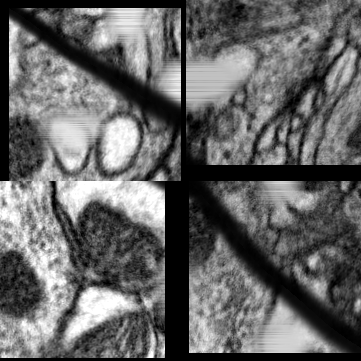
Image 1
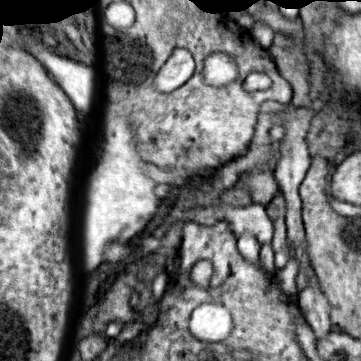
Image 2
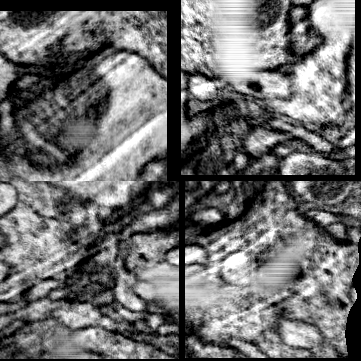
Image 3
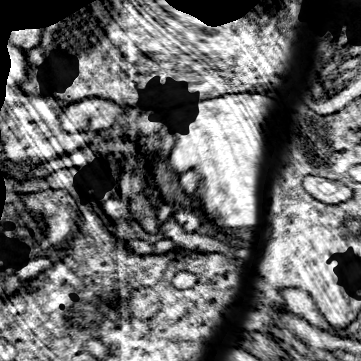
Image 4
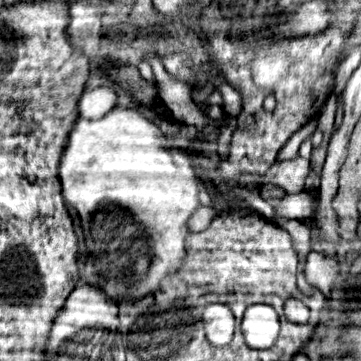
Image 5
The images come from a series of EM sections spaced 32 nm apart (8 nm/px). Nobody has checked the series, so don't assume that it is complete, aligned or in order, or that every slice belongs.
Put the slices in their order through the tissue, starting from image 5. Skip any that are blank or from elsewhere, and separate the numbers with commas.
5, 1, 2, 3, 4

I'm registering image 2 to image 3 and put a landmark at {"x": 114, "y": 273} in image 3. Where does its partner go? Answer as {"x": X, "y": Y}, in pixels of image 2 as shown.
{"x": 234, "y": 205}

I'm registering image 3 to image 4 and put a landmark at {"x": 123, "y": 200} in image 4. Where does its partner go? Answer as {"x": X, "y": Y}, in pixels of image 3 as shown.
{"x": 229, "y": 150}

